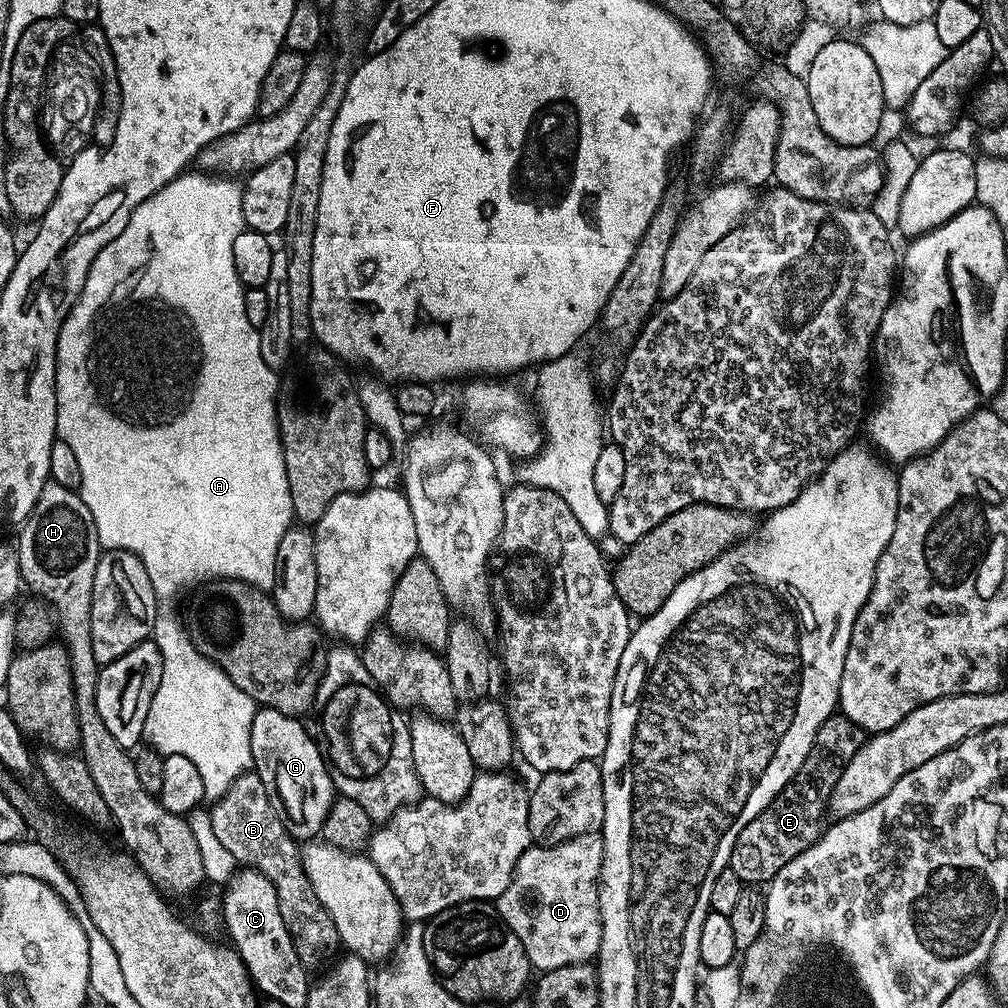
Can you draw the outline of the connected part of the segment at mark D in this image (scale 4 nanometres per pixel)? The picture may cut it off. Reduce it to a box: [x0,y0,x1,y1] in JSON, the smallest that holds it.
[494,832,604,974]

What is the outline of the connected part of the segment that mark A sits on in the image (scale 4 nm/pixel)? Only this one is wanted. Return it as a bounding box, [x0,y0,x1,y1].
[56,171,294,802]

